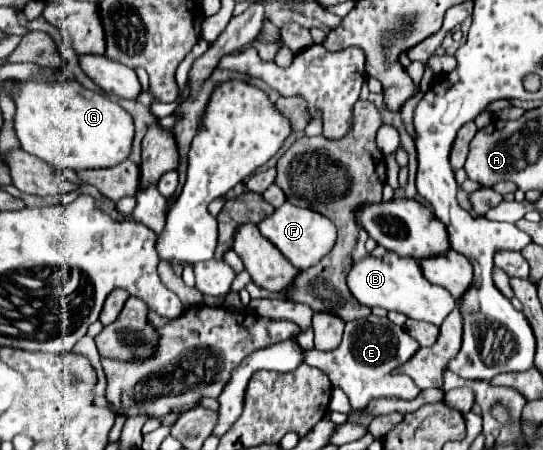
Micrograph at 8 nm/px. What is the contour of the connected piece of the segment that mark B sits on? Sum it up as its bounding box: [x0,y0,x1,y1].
[348,253,456,327]

